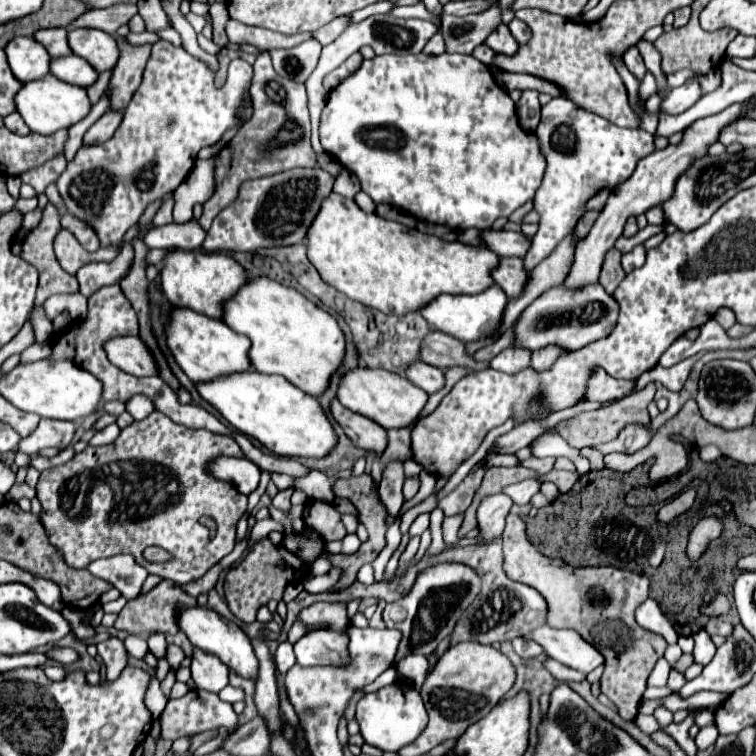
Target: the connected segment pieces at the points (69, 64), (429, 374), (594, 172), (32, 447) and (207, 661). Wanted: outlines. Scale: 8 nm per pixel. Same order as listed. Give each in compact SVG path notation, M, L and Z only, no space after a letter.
M79 55L53 59L51 61L51 75L55 75L61 81L79 85L79 87L91 87L99 79L99 73Z
M423 361L415 363L415 367L409 367L407 373L405 373L405 377L413 385L421 387L427 393L435 393L435 391L439 391L439 389L445 387L445 373L441 369L435 369L431 365L423 363Z
M565 97L551 99L543 105L541 123L535 133L539 135L547 159L547 171L543 187L539 187L533 199L533 209L539 213L541 225L533 237L531 251L525 257L529 271L547 259L555 247L573 233L577 221L587 211L601 211L611 189L631 177L637 161L655 149L653 137L647 131L621 129Z
M41 419L39 427L21 439L19 449L23 453L35 455L45 447L65 449L75 433L75 425L71 421L57 421L57 419Z
M199 647L193 649L193 681L197 689L205 689L209 693L219 693L229 683L229 667L219 661L219 657L201 651Z

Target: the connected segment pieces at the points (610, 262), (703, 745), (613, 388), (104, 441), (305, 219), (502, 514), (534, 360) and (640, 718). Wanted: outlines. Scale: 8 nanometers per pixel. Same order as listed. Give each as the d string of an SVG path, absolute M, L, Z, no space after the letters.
M611 249L607 255L605 255L605 263L603 263L603 269L601 269L601 277L599 277L599 283L609 291L613 293L619 283L625 279L625 271L621 269L621 251L619 249Z
M709 725L709 727L703 727L699 731L699 735L697 735L697 739L695 739L695 743L697 743L697 749L699 751L705 751L709 745L713 745L717 738L719 737L719 731L716 725Z
M595 367L591 371L591 377L585 385L585 397L583 401L609 401L609 399L623 399L625 395L631 395L635 391L637 379L615 379L607 375L601 367Z
M111 423L111 425L107 425L105 429L101 429L101 431L97 431L93 435L93 439L89 441L89 445L109 445L109 443L113 443L117 439L119 431L121 429L117 427L117 423Z
M289 169L281 171L269 177L253 179L243 183L237 201L229 207L225 207L211 223L211 229L207 231L207 237L203 241L205 251L257 251L265 247L283 247L283 245L295 245L307 241L307 231L311 223L315 221L315 215L321 209L323 199L329 197L333 191L333 177L323 169Z
M505 493L489 495L481 501L477 509L477 521L483 533L483 543L503 533L505 517L509 515L511 507L513 507L513 501L511 497L505 497Z
M547 345L547 347L543 347L543 349L539 349L539 351L533 351L533 355L531 355L531 367L533 367L533 371L547 371L561 355L565 355L567 351L565 349L561 349L559 345Z
M637 715L635 717L635 725L643 731L643 733L651 733L651 731L657 731L659 729L659 725L657 725L657 721L655 721L655 717L653 715Z

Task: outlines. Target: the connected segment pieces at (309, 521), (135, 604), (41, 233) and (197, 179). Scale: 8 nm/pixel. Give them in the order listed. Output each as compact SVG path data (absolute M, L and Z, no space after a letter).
M311 501L311 505L305 507L303 521L307 527L319 531L325 541L343 539L345 525L341 521L341 513L333 505L327 505L323 501Z
M163 579L157 587L153 587L147 595L139 595L131 601L127 601L127 605L123 607L123 611L119 613L117 621L115 621L115 629L125 631L125 633L171 633L175 635L179 631L179 611L181 607L197 607L197 599L187 595L179 583L173 583L171 579Z
M47 203L47 207L43 209L43 219L41 219L39 227L33 229L33 231L29 231L27 237L23 239L23 253L21 253L21 257L39 271L39 289L37 289L37 297L35 297L35 307L41 307L43 301L47 297L55 295L55 293L77 293L79 291L77 277L71 275L71 273L67 273L59 265L59 261L57 261L57 257L53 253L53 239L59 233L59 227L61 227L59 213L57 213L57 209L51 203Z
M217 155L209 159L197 159L195 167L187 179L175 191L173 220L185 223L193 218L193 205L197 201L207 201L215 191L215 163Z

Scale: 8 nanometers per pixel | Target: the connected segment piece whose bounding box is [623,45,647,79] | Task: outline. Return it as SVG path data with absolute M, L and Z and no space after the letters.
M631 45L631 47L625 51L623 61L625 61L627 67L631 69L631 73L637 75L637 79L643 79L643 75L645 75L647 69L645 69L645 63L643 63L643 57L641 57L637 45Z

